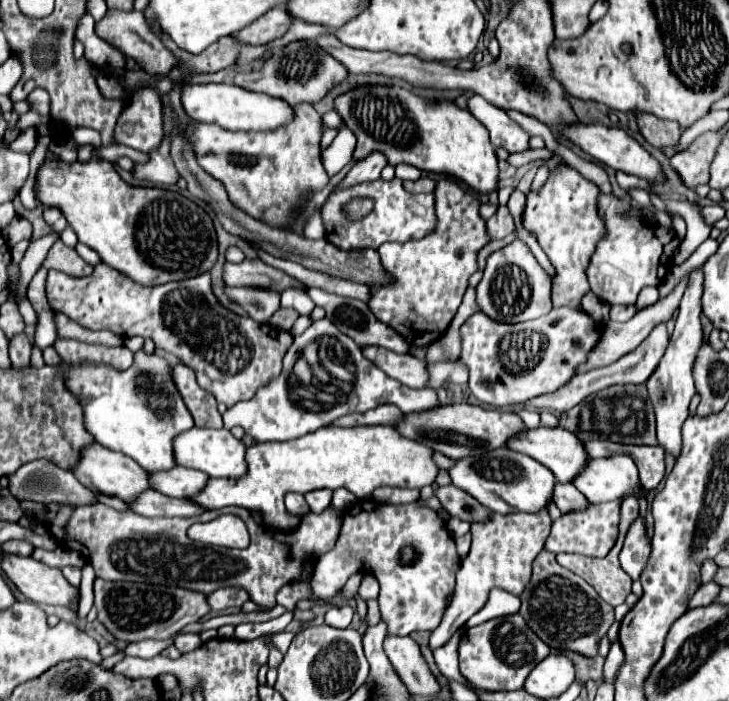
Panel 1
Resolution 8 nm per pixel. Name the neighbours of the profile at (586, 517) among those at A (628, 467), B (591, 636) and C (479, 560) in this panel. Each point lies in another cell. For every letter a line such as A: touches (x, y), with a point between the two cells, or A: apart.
A: touches (604, 501)
B: touches (550, 551)
C: touches (548, 534)

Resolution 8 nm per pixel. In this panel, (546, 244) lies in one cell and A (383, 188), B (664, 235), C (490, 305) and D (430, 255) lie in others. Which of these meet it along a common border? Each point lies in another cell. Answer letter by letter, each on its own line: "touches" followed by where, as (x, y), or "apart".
A: apart
B: touches (598, 241)
C: touches (550, 293)
D: apart

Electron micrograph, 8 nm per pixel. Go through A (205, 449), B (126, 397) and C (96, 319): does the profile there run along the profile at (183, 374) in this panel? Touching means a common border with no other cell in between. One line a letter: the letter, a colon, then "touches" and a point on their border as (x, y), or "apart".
A: touches (208, 427)
B: touches (181, 396)
C: touches (197, 380)

